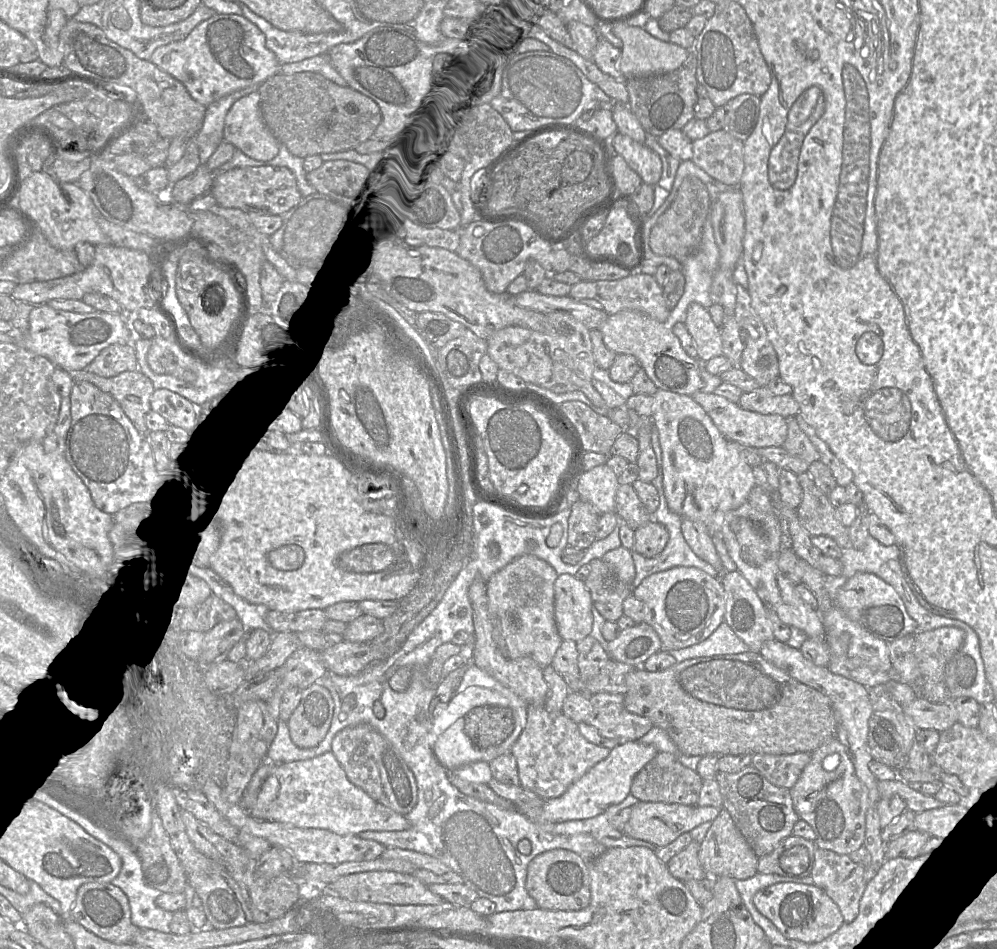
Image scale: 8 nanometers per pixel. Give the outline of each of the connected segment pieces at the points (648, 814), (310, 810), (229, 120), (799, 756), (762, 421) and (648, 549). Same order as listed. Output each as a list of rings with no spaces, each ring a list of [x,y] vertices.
[[[638,802],[632,806],[628,822],[623,828],[627,836],[644,840],[657,847],[665,847],[683,833],[689,833],[700,824],[713,821],[719,814],[720,808],[713,806],[683,805],[663,802]]]
[[[328,751],[311,759],[287,763],[264,761],[253,774],[243,793],[241,805],[243,805],[246,810],[249,810],[254,806],[263,782],[271,774],[278,778],[280,788],[278,796],[266,809],[267,821],[283,822],[300,828],[325,829],[339,835],[358,835],[364,831],[402,831],[410,827],[410,823],[406,816],[377,802],[364,790],[354,785],[348,779],[343,767],[332,751]]]
[[[258,91],[232,105],[225,120],[224,140],[259,161],[269,161],[279,153],[280,143],[263,120]]]
[[[797,752],[792,754],[757,753],[752,763],[763,776],[778,787],[790,789],[797,782],[804,767],[811,760],[811,753]]]
[[[697,391],[691,397],[701,405],[721,434],[730,441],[737,441],[755,448],[780,447],[787,437],[786,418],[781,415],[761,414],[745,410],[738,403],[731,402],[725,397],[714,393]]]
[[[652,519],[635,530],[633,550],[652,558],[664,550],[668,541],[669,532],[666,527]]]

